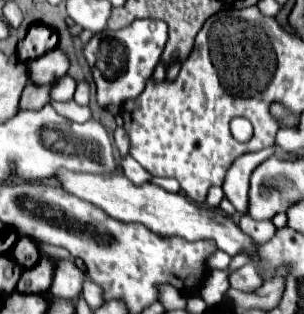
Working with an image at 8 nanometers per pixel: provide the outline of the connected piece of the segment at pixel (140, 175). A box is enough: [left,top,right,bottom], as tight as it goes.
[120,157,152,185]

